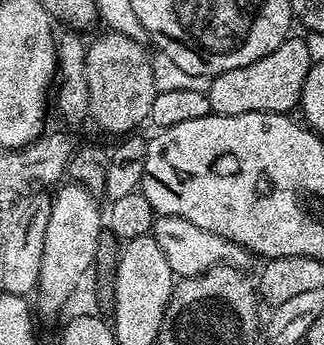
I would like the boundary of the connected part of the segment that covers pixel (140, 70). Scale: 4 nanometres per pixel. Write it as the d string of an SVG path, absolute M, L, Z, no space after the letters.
M108 30L106 34L87 43L87 115L101 130L108 131L114 137L123 137L134 132L138 123L146 124L150 120L157 94L153 81L152 56L142 43L119 35L116 31Z

